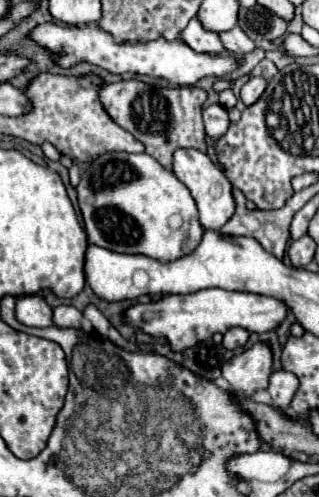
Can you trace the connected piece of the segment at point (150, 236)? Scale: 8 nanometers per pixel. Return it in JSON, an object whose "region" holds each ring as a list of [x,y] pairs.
{"region":[[[106,152],[92,160],[80,176],[78,204],[88,242],[120,254],[144,254],[172,262],[190,254],[204,234],[190,190],[144,152]]]}

